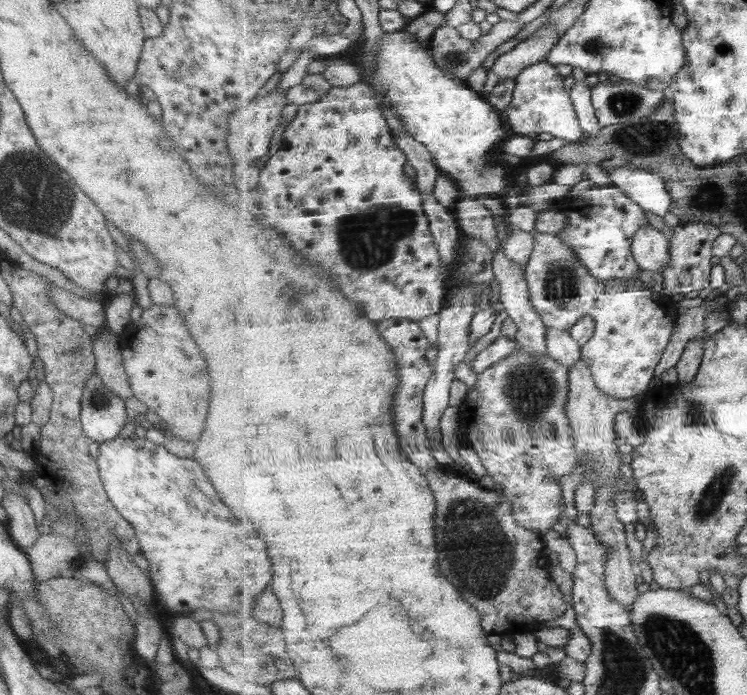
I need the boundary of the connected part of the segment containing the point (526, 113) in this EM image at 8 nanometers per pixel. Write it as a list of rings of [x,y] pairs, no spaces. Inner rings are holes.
[[[545,60],[521,70],[521,74],[514,80],[513,98],[507,107],[510,133],[525,136],[531,133],[548,133],[567,143],[579,143],[587,138],[588,135],[580,126],[570,92],[565,90],[563,76],[559,74],[558,67]]]

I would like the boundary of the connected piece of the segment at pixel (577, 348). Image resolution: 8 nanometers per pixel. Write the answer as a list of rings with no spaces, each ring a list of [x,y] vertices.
[[[547,327],[545,341],[548,354],[551,354],[551,358],[555,358],[559,364],[571,367],[581,360],[582,346],[571,336],[571,329],[559,330]]]

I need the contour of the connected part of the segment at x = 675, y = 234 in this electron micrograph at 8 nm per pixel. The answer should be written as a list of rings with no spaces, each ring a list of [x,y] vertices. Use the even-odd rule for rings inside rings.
[[[680,223],[679,226],[672,228],[671,248],[669,248],[669,257],[671,262],[669,266],[661,272],[663,276],[662,294],[667,296],[675,296],[676,294],[689,294],[693,290],[702,293],[709,291],[709,272],[711,270],[711,262],[713,262],[713,242],[721,235],[721,230],[712,224],[689,224]]]

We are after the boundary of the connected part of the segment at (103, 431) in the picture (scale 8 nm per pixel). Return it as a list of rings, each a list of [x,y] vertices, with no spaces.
[[[97,370],[84,383],[81,392],[80,423],[87,438],[96,443],[113,440],[127,424],[124,400],[105,388],[97,377]]]

